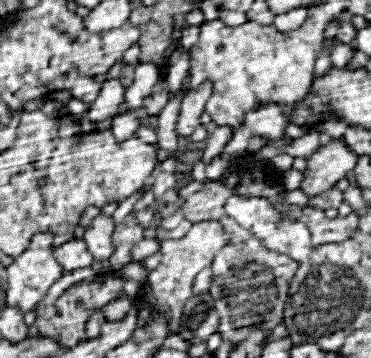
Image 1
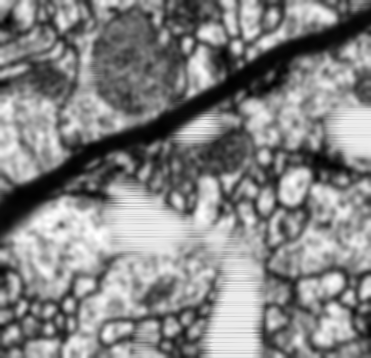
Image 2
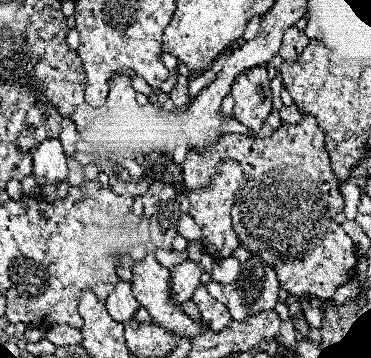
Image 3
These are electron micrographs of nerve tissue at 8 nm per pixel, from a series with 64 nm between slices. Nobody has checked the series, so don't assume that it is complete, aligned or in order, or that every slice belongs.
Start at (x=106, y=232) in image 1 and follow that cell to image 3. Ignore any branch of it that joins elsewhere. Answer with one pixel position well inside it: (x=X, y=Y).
(x=152, y=285)

